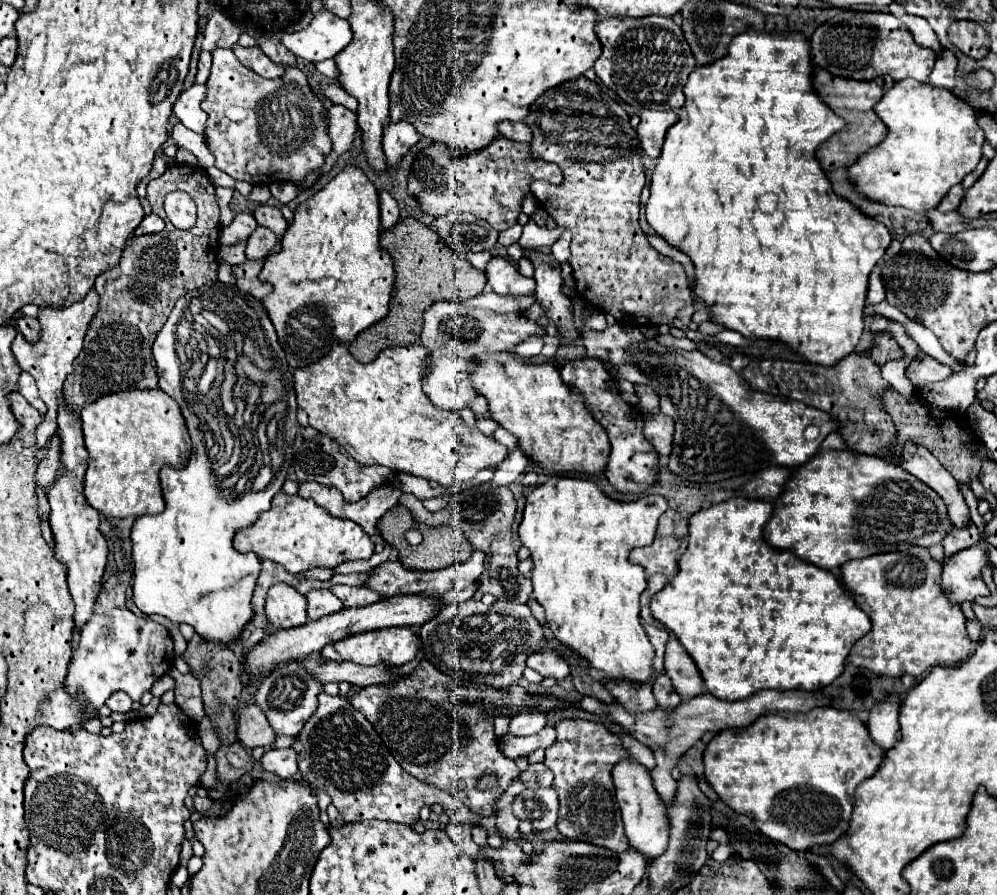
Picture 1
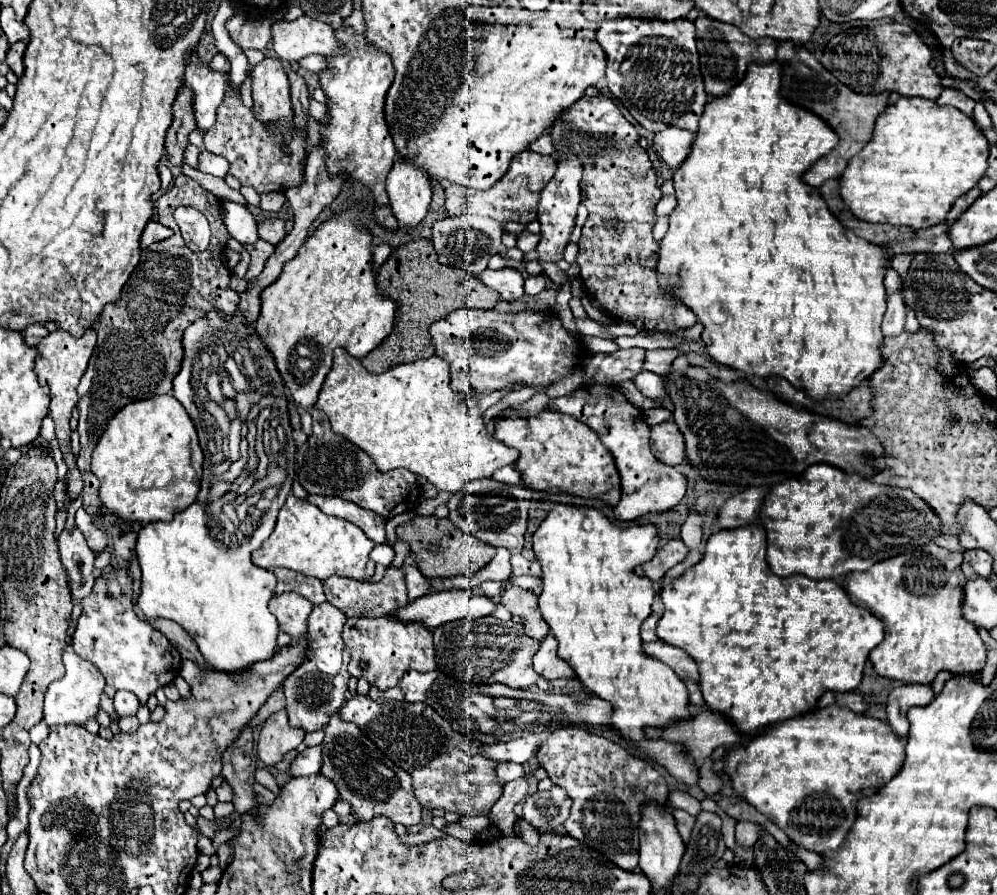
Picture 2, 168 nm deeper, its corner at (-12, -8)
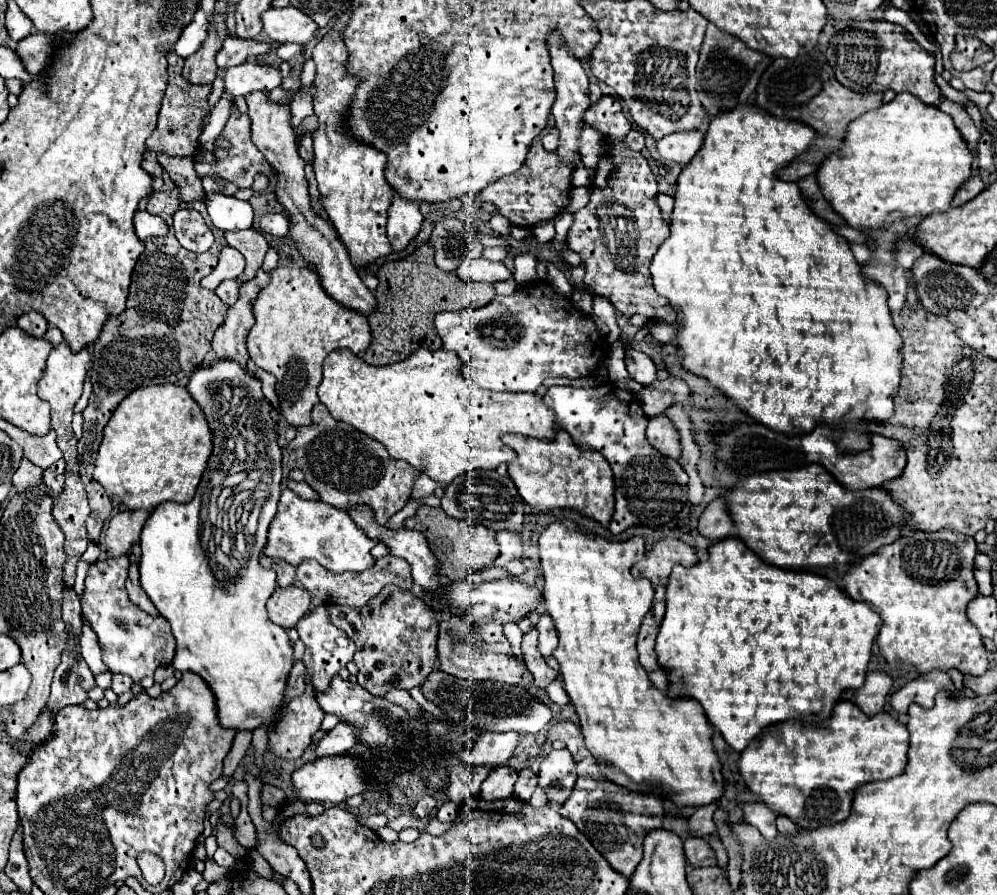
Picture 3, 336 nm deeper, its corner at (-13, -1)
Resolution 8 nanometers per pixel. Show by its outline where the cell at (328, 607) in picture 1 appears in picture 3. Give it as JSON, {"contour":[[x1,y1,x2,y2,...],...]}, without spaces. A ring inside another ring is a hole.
{"contour":[[320,604,310,614,306,614,298,622,296,630,300,634,300,640,306,646,302,662,306,666,306,674,310,676,312,688,314,688,314,692,324,692,326,688,330,688,330,680,340,672,340,668,344,668,346,662,352,660,354,644,342,630,338,630,334,624,330,624,330,614,326,612,326,604]]}

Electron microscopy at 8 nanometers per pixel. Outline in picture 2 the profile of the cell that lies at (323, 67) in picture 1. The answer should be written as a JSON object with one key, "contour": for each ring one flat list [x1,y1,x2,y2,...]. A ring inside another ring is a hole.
{"contour":[[309,55,299,61,299,65,309,71,318,73,326,67,325,58,320,55]]}

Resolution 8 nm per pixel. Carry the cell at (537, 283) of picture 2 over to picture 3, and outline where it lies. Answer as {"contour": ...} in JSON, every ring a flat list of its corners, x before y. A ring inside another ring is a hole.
{"contour":[[522,252,514,258,514,280,518,284,528,284,528,282,536,282,538,274,536,274,536,254,534,252]]}

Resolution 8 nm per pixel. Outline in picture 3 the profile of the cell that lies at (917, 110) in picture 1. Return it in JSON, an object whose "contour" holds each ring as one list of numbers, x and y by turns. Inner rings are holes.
{"contour":[[896,94,896,98,888,104,882,104,876,110,870,110,856,118,846,132,844,146,834,152,828,160,822,162,818,168,818,182,822,194,832,204,832,208,854,228,858,230,872,230,868,236,874,240,870,250,876,260,870,260,862,266,862,272,878,284,882,284,888,292,888,306,890,312,898,312,906,304,906,278,904,268,898,266,894,256,888,252,892,242,904,238,910,230,914,230,928,214,932,212,946,212,950,208,952,196,956,190,972,176,976,154,970,150,954,120,944,114,938,106,924,104,916,100,914,94]]}

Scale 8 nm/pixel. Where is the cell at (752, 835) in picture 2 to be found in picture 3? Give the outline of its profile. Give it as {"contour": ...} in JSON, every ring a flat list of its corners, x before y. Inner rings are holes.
{"contour":[[764,802,744,804,744,820,752,824,768,842,772,842,778,836,776,814]]}

